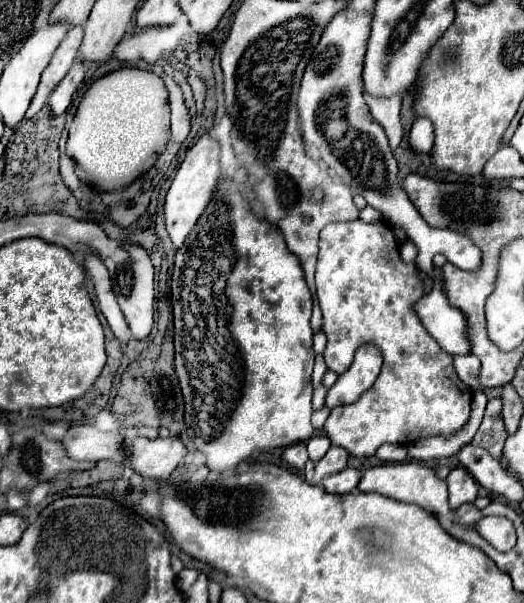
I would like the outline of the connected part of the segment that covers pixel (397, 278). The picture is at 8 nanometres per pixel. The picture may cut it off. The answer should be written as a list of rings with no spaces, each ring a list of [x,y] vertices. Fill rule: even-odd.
[[[355,219],[347,223],[325,225],[321,229],[315,283],[319,305],[323,311],[323,331],[327,335],[327,347],[323,353],[327,367],[335,373],[343,373],[351,365],[355,351],[367,343],[373,343],[383,353],[383,367],[374,385],[361,395],[357,403],[335,407],[337,411],[331,413],[325,421],[323,429],[333,445],[345,447],[353,457],[369,457],[375,455],[377,447],[383,443],[407,445],[419,437],[455,433],[467,423],[473,393],[457,377],[451,355],[445,353],[433,341],[433,337],[429,337],[413,311],[415,301],[423,295],[423,283],[415,265],[401,261],[399,245],[389,223],[365,223],[361,219]]]

